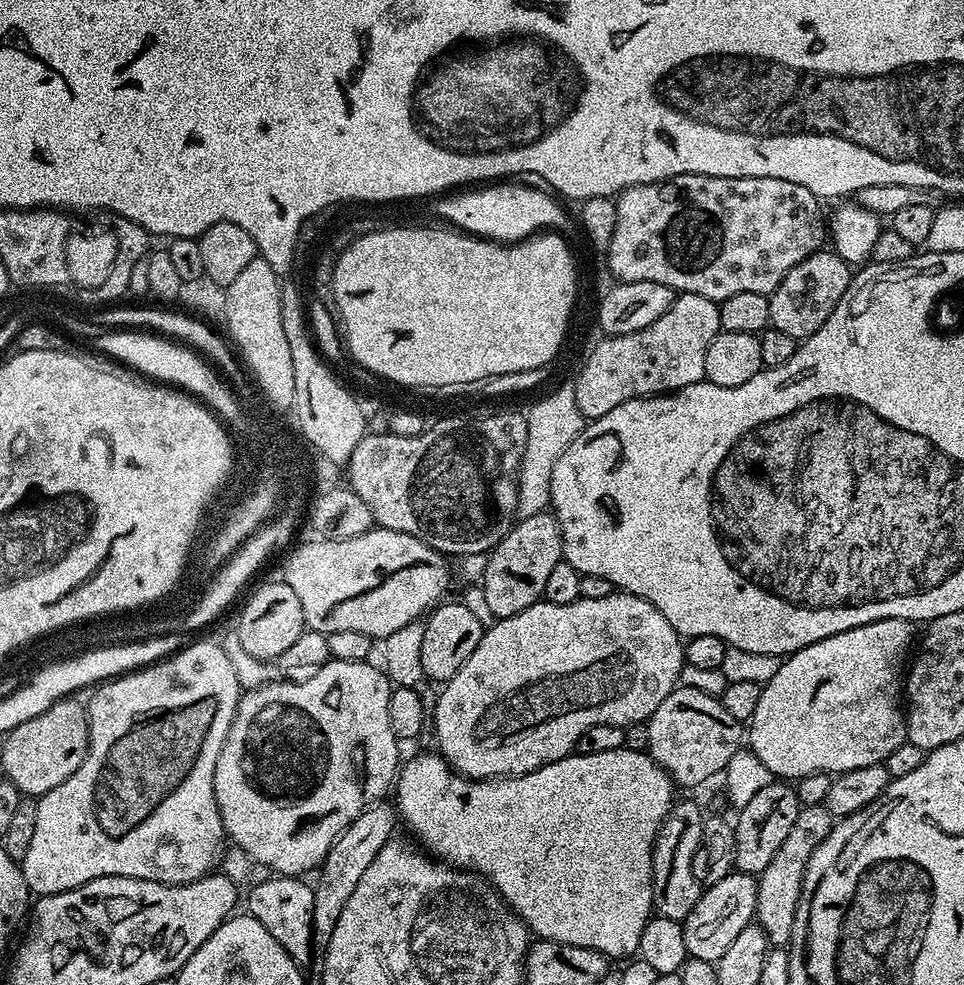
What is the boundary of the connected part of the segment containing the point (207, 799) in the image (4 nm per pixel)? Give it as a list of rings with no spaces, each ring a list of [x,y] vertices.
[[[200,640],[197,644],[194,642],[188,644],[184,656],[176,656],[176,660],[172,660],[172,664],[160,664],[160,668],[152,668],[152,672],[144,672],[144,676],[129,675],[132,680],[124,680],[121,676],[109,679],[107,682],[101,683],[99,687],[91,693],[92,701],[87,701],[86,715],[88,717],[88,753],[82,762],[82,766],[78,766],[78,770],[74,770],[74,774],[70,774],[70,778],[66,778],[66,782],[62,782],[58,786],[54,786],[54,790],[50,790],[45,796],[39,797],[36,800],[37,820],[34,822],[34,835],[30,841],[30,850],[26,850],[23,860],[19,861],[20,869],[24,875],[24,881],[28,887],[29,893],[35,894],[37,897],[53,896],[59,892],[66,890],[74,890],[78,886],[82,886],[86,882],[90,882],[99,876],[125,876],[126,878],[142,878],[150,882],[158,882],[159,884],[189,884],[195,880],[202,879],[203,876],[209,875],[213,871],[212,868],[224,856],[224,844],[226,845],[226,833],[224,830],[224,823],[222,822],[222,814],[218,810],[218,802],[214,798],[214,768],[218,766],[218,754],[222,754],[222,746],[226,742],[226,734],[230,734],[230,726],[236,717],[236,708],[240,704],[242,689],[235,677],[234,667],[231,665],[229,658],[227,658],[221,645],[214,642],[211,644],[208,640]]]

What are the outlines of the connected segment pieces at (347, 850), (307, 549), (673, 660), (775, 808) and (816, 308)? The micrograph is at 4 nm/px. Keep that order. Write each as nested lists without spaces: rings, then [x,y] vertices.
[[[377,802],[369,806],[330,846],[326,858],[320,863],[316,882],[313,887],[313,934],[312,951],[322,954],[330,946],[330,934],[334,934],[334,926],[338,926],[338,918],[342,910],[346,910],[346,902],[350,902],[350,894],[354,894],[366,866],[378,858],[378,850],[393,839],[392,832],[398,825],[398,813],[391,803]]]
[[[373,526],[368,532],[354,537],[311,539],[298,545],[285,558],[282,576],[283,583],[288,584],[294,594],[298,594],[304,623],[311,631],[327,634],[338,630],[358,630],[358,634],[383,638],[394,634],[394,630],[402,630],[402,626],[419,621],[447,597],[444,595],[448,592],[450,580],[449,561],[444,553],[436,552],[429,544],[410,534]]]
[[[613,590],[606,598],[581,598],[569,604],[555,604],[549,600],[531,604],[513,616],[497,619],[491,626],[485,627],[482,642],[478,642],[474,654],[462,662],[458,674],[443,685],[440,697],[436,700],[436,744],[439,755],[444,757],[448,765],[460,775],[470,780],[494,780],[509,776],[521,776],[527,772],[538,770],[550,762],[558,762],[562,758],[576,752],[576,740],[590,726],[599,724],[643,724],[648,717],[662,706],[664,699],[673,688],[680,684],[680,672],[684,668],[684,644],[679,632],[662,618],[662,614],[650,602],[640,596],[631,596],[628,592]]]
[[[773,782],[763,786],[762,790],[739,809],[735,817],[736,849],[734,850],[735,867],[742,872],[758,874],[770,866],[770,858],[778,854],[778,846],[786,842],[786,834],[790,834],[790,826],[798,818],[801,802],[795,787],[788,782]]]
[[[821,250],[810,254],[788,271],[786,278],[782,278],[782,282],[768,297],[771,327],[782,330],[782,334],[790,334],[790,338],[798,342],[803,342],[807,336],[814,334],[814,330],[818,330],[818,326],[822,326],[822,322],[826,322],[826,318],[830,318],[834,306],[838,306],[842,294],[846,294],[853,275],[853,269],[834,250]]]

